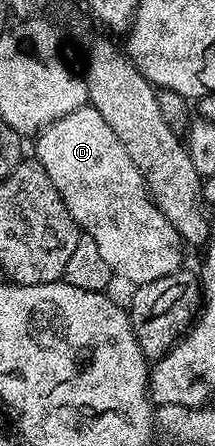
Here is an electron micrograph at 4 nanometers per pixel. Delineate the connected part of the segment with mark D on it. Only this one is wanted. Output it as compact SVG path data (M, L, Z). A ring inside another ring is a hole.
M92 107L79 111L71 111L71 115L63 115L55 123L36 134L37 153L35 159L51 175L51 183L55 183L55 191L63 199L70 215L77 220L77 224L84 236L95 239L95 247L103 255L107 267L111 267L114 278L122 277L130 281L130 286L146 285L155 279L163 279L167 275L178 272L181 265L181 236L167 223L167 219L153 205L153 200L145 189L143 175L139 175L139 167L131 163L131 155L127 155L123 143L119 143L115 131L103 123L103 115Z

